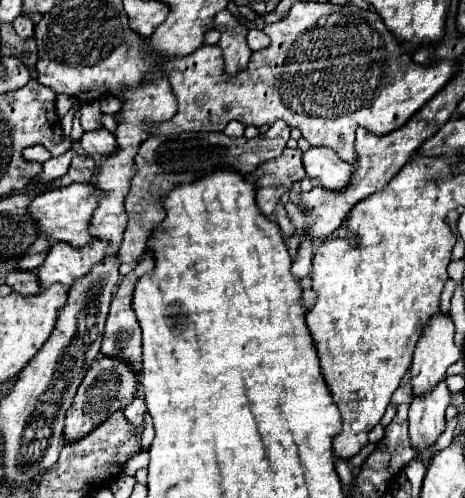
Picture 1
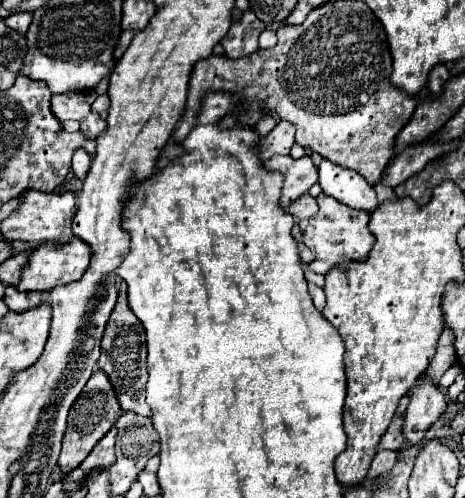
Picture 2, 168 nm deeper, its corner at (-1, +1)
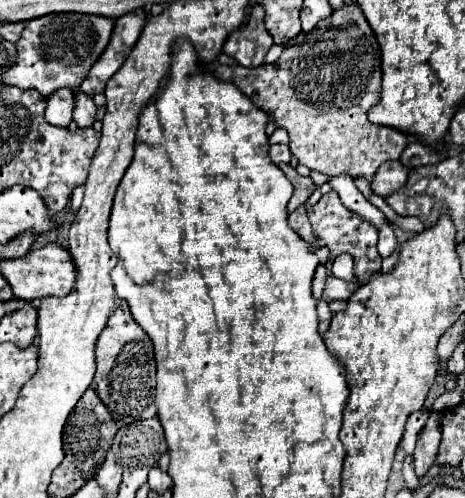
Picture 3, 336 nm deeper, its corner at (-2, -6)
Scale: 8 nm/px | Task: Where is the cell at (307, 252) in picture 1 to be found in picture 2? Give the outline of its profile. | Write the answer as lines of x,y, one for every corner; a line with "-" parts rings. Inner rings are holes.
302,195
302,197
298,197
298,199
288,207
288,211
290,211
294,217
298,217
298,219
308,219
308,217
314,217
314,215
318,213
318,203
316,203
316,199
312,199
310,195

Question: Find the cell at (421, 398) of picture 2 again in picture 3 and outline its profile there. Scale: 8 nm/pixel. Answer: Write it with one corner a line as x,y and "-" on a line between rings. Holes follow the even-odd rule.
433,412
423,428
423,434
419,436
417,440
417,446
415,446
415,454
413,454
413,464
415,464
415,474
417,478
423,478
431,464
435,462
435,456
437,456
437,450
439,450
439,442
441,442
441,414
439,412

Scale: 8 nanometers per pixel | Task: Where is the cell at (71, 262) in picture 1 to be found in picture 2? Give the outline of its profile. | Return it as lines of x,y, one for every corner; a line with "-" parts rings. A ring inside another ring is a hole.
74,237
66,245
54,245
54,243
40,245
40,247
36,247
30,253
30,263
26,265
26,269
22,273
18,289
20,291
50,291
50,289
54,289
58,285
66,285
66,283
78,281
84,275
84,271
88,269
90,257
92,257
90,245
86,245
78,237

